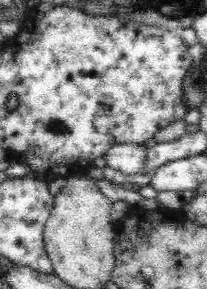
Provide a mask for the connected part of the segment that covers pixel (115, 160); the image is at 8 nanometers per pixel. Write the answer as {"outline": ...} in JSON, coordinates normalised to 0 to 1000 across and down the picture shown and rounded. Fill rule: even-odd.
{"outline":[[[643,495],[560,498],[502,533],[517,578],[575,588],[609,606],[652,606],[686,588],[691,554],[700,554],[700,519],[691,502]]]}

